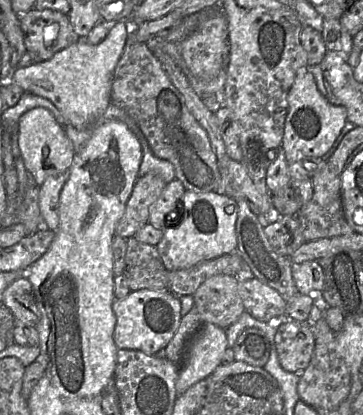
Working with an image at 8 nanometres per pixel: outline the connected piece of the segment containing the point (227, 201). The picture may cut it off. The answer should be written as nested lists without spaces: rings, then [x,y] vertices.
[[[185,190],[179,204],[181,208],[179,213],[176,213],[174,223],[171,225],[170,222],[170,226],[163,230],[163,237],[156,246],[167,271],[187,269],[201,262],[236,252],[238,205],[235,199],[216,192],[197,193]]]

